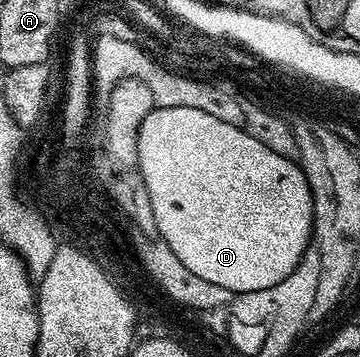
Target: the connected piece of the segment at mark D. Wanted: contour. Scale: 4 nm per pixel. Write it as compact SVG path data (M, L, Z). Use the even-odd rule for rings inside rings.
M158 107L152 108L152 113L138 122L139 135L139 162L137 170L144 179L148 195L152 199L153 219L157 221L158 236L201 279L208 281L216 290L228 289L231 295L245 292L257 292L262 288L273 287L289 275L300 260L303 253L313 241L312 229L314 227L314 199L311 197L310 185L307 176L301 167L290 157L271 151L253 135L247 134L243 127L232 125L230 120L205 115L205 111L193 111L193 107Z

